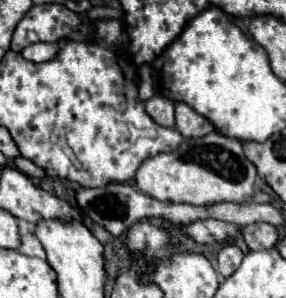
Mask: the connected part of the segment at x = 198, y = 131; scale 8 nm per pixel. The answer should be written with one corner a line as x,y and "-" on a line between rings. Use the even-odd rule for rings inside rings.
175,103
175,127
183,137
205,137
213,125
185,103

